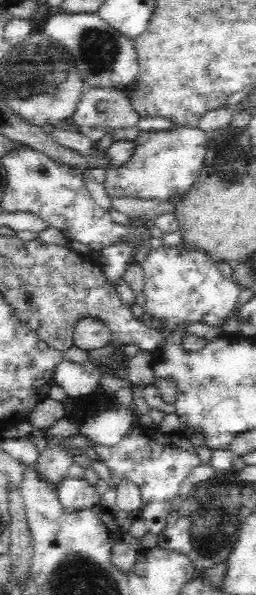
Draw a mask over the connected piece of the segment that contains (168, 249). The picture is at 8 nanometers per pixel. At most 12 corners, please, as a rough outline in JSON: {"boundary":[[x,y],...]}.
{"boundary":[[203,247],[148,250],[145,312],[221,326],[240,290]]}

